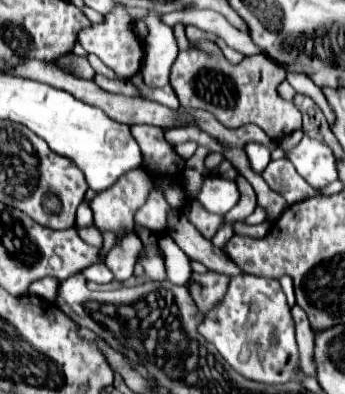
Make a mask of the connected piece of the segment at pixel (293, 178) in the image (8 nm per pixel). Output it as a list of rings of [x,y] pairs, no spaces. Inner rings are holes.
[[[288,159],[270,161],[262,173],[262,179],[270,185],[270,189],[280,193],[288,201],[288,205],[294,205],[300,199],[322,195],[320,189],[308,185],[306,179],[298,175],[298,171]]]

